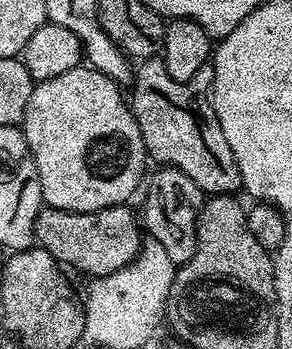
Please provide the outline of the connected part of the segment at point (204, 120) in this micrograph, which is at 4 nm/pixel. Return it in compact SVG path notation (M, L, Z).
M161 56L149 57L133 70L132 86L134 85L134 98L129 98L128 104L134 110L134 118L140 127L140 135L144 139L149 160L162 165L171 165L174 169L184 171L196 187L202 189L203 194L217 195L220 193L237 194L242 189L240 167L236 167L236 155L232 155L232 147L228 147L228 139L224 139L224 131L210 104L210 89L214 85L214 66L207 63L192 75L187 81L177 81L168 75L166 65Z

